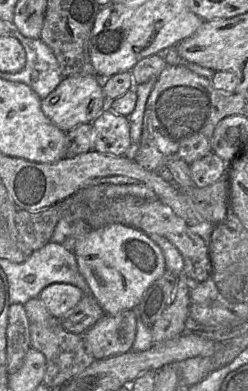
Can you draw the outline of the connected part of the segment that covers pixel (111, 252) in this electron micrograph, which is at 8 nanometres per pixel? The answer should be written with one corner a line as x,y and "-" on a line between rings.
122,224
88,230
74,240
69,239
69,248
91,295
107,315
138,307
148,287
166,271
165,259
158,245
141,230

